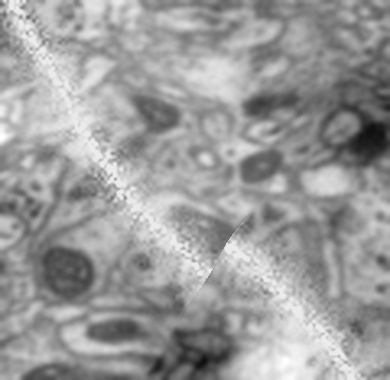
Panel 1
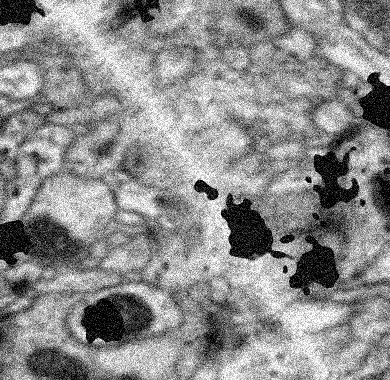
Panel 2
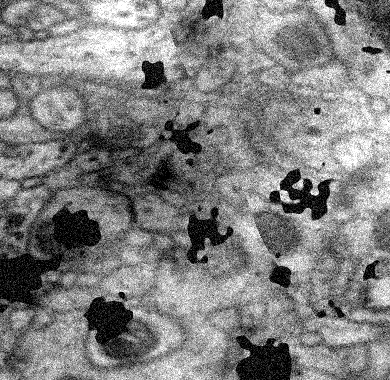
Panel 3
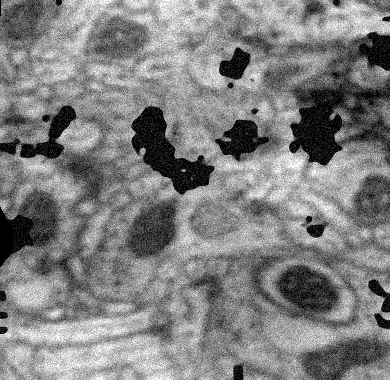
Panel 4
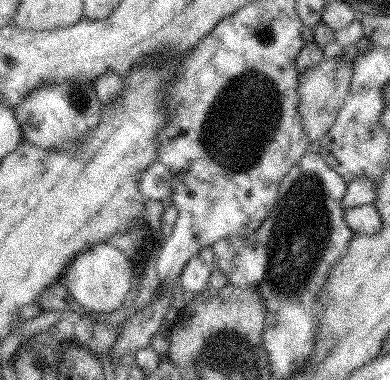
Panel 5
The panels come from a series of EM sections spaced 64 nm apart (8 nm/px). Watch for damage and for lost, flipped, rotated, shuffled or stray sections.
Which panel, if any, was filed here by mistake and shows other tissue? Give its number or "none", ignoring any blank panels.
5

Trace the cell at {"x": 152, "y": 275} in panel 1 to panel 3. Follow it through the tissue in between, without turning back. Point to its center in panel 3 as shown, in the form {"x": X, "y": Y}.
{"x": 137, "y": 280}

